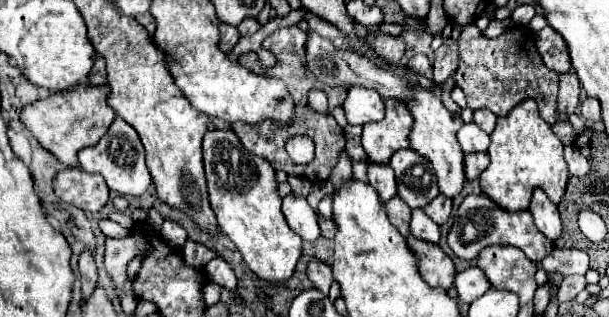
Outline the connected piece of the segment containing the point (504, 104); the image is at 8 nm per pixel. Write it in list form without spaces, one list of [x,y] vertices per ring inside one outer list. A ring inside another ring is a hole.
[[[467,24],[459,36],[459,56],[461,60],[455,72],[455,84],[465,92],[471,110],[487,108],[497,116],[505,116],[523,98],[533,98],[539,104],[545,122],[555,122],[559,80],[557,74],[543,64],[535,38],[525,26],[511,26],[505,34],[493,40],[485,38],[475,24]]]

